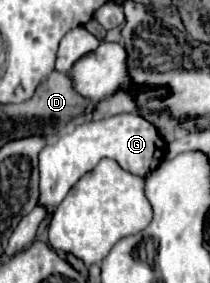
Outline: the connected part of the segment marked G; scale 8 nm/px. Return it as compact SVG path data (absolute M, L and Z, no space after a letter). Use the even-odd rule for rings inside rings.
M118 114L100 120L82 119L72 122L64 126L56 136L48 138L46 148L42 148L42 152L38 154L38 168L40 168L38 204L46 208L50 218L58 208L58 204L68 194L68 190L86 172L90 172L102 158L112 158L124 170L144 178L148 172L158 168L158 164L164 160L164 152L166 152L166 142L160 138L156 128L136 114Z

